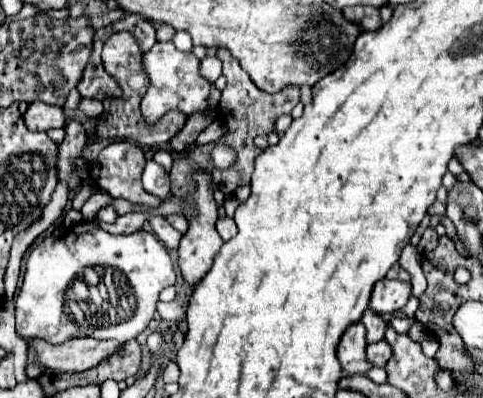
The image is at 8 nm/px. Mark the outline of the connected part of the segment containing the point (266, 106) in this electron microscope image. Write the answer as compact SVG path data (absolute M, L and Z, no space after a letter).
M220 49L218 51L218 59L224 65L224 77L228 81L226 87L224 87L224 91L222 91L220 105L218 105L218 117L228 127L226 135L222 135L220 141L222 143L230 143L236 149L238 161L236 161L236 165L230 171L216 173L218 179L212 179L212 187L214 189L220 189L226 195L234 195L238 187L248 185L250 175L252 175L252 169L254 169L254 159L260 153L260 149L254 145L254 137L256 135L262 135L262 133L270 133L274 129L274 121L280 115L290 113L292 107L300 101L300 91L294 85L288 85L288 87L284 87L278 93L260 91L254 85L254 81L248 77L248 73L240 67L240 63L226 49Z

